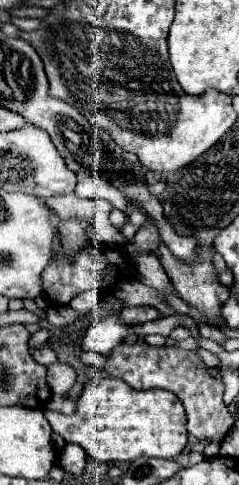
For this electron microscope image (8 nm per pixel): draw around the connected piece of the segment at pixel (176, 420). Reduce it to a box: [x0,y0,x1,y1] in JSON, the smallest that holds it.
[47,377,187,463]

